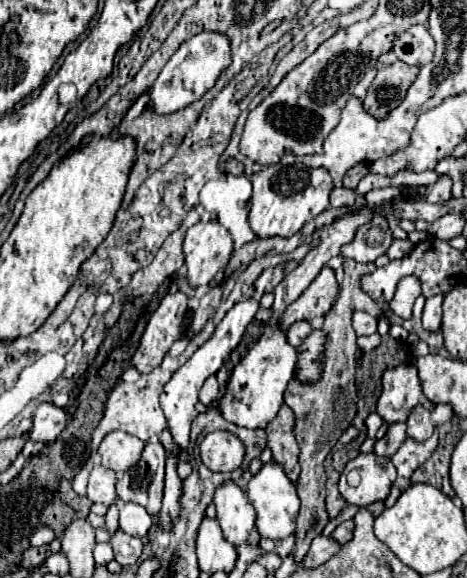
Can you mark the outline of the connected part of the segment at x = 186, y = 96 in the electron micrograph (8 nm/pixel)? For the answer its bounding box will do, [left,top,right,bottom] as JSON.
[149,33,231,115]

